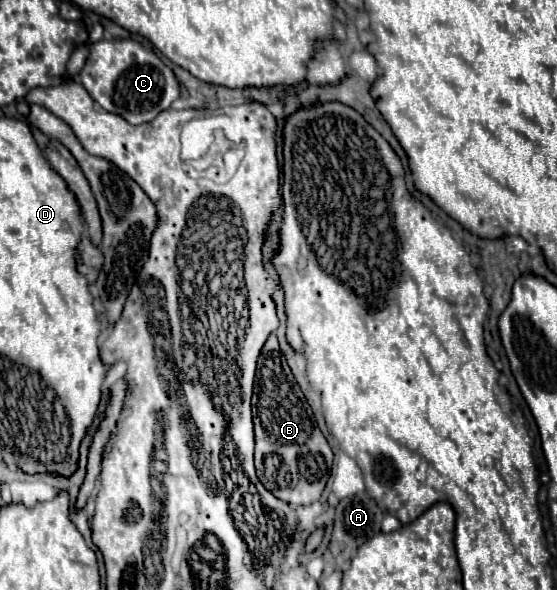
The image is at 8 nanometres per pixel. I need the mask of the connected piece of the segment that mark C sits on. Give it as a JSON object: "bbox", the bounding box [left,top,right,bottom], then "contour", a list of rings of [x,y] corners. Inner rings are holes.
{"bbox":[80,40,180,124],"contour":[[[100,40],[92,44],[80,72],[80,82],[106,112],[118,114],[130,124],[154,120],[180,96],[180,84],[174,72],[152,50],[142,48],[134,40]]]}

